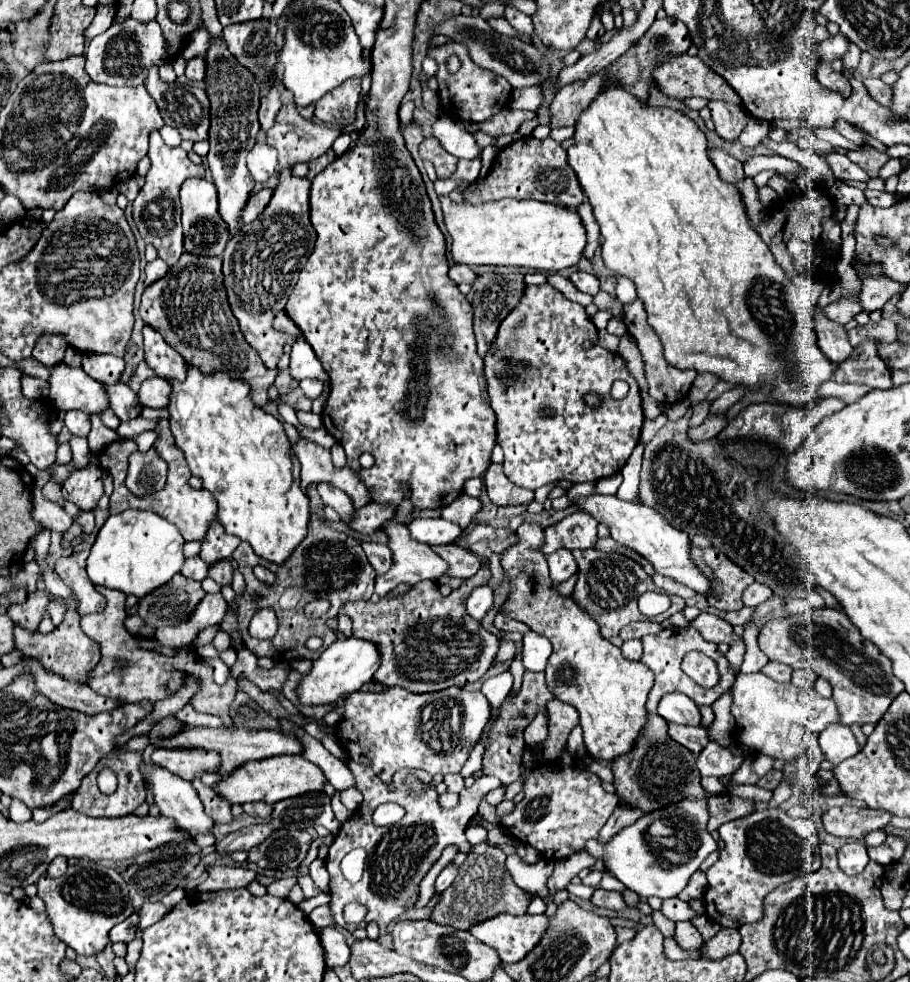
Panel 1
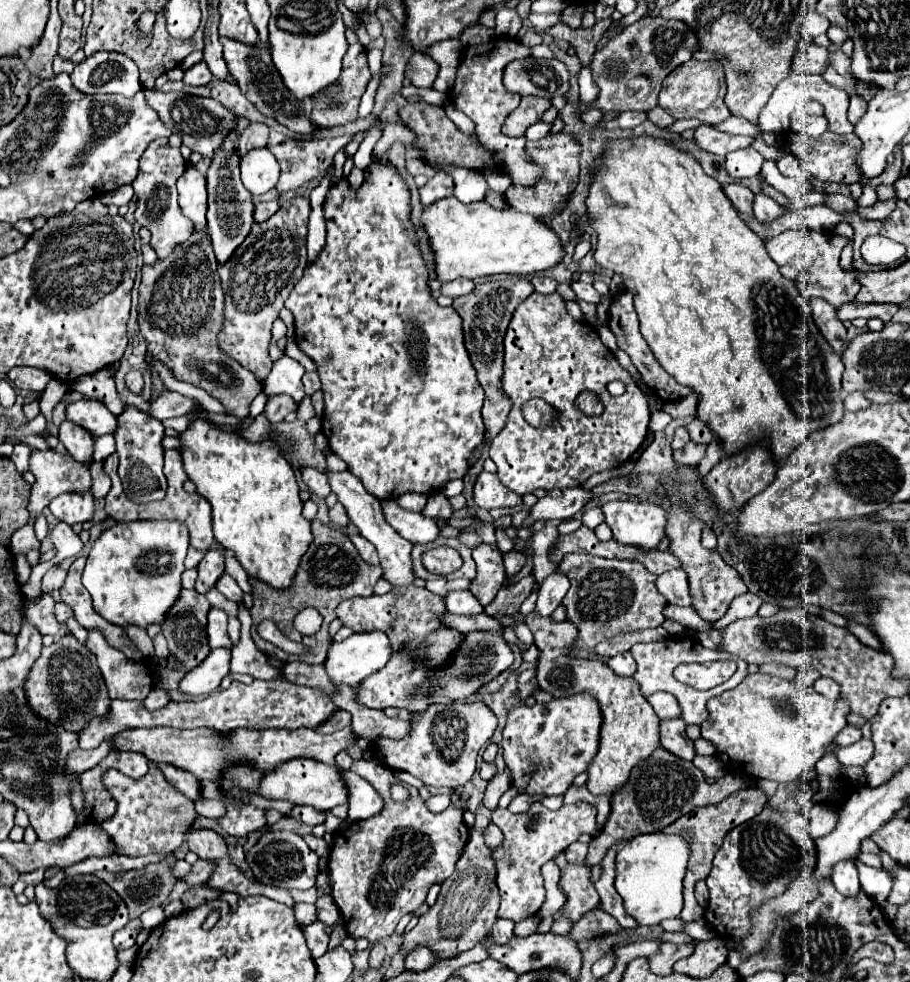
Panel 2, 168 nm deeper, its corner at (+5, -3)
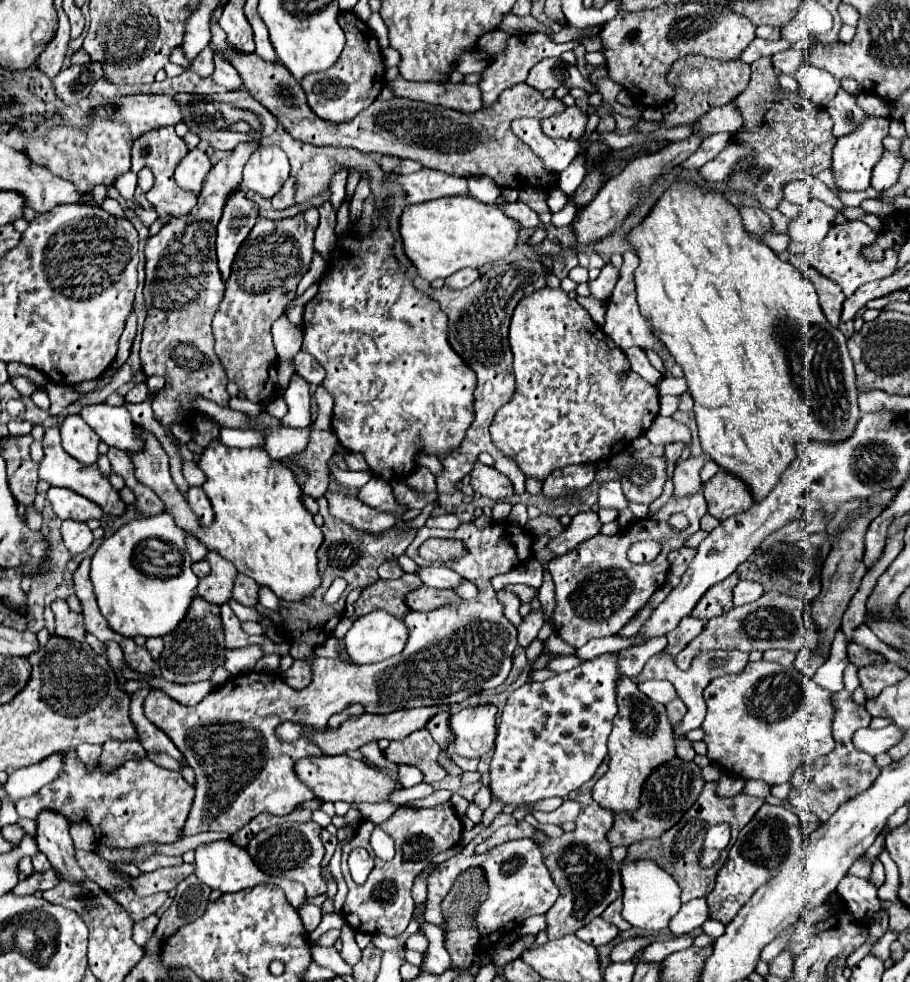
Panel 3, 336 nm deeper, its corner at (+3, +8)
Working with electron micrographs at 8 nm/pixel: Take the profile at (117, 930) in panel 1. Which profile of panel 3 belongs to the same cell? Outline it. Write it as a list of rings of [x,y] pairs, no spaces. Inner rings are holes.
[[[153,914],[151,918],[145,918],[143,922],[135,922],[133,926],[133,938],[135,938],[135,944],[139,946],[145,946],[149,942],[149,938],[153,936],[155,928],[157,928],[157,922],[159,918]]]

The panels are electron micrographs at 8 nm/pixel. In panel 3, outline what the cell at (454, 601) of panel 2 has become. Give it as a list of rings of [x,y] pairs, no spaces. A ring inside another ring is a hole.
[[[427,566],[427,568],[419,568],[419,578],[425,586],[433,586],[433,588],[453,588],[457,586],[463,578],[459,574],[455,574],[451,568],[447,566]]]

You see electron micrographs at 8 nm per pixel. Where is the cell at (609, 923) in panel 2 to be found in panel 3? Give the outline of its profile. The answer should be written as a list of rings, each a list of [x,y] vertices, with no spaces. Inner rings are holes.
[[[595,918],[595,922],[591,922],[591,926],[585,926],[585,928],[579,928],[575,934],[591,944],[591,946],[603,946],[603,944],[609,944],[615,936],[617,936],[617,928],[603,922],[603,918]]]

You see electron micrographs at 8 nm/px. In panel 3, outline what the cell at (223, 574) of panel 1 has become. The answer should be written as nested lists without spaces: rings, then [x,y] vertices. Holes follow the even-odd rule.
[[[239,574],[235,580],[235,590],[233,590],[233,598],[237,602],[241,602],[243,606],[255,606],[257,598],[259,598],[259,586],[255,580]]]

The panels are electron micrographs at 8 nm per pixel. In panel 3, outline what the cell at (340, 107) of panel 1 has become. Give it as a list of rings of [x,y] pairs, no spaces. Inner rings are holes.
[[[341,12],[337,20],[345,32],[345,48],[341,56],[329,70],[307,74],[301,80],[301,86],[305,90],[307,104],[319,118],[329,122],[349,122],[379,96],[385,86],[385,64],[375,32],[363,20],[359,20],[353,12]]]

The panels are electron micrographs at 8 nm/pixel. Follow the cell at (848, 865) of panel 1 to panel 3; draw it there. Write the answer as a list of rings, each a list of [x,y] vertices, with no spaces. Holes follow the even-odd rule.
[[[847,874],[843,882],[839,882],[837,892],[845,900],[845,906],[853,914],[853,918],[861,920],[863,926],[867,928],[871,924],[873,914],[881,908],[877,898],[877,888],[865,878]]]

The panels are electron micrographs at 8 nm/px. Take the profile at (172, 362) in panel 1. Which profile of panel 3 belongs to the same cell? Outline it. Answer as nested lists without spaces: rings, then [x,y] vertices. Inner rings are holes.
[[[237,398],[232,399],[230,401],[230,407],[232,409],[240,409],[241,412],[244,412],[251,417],[256,417],[263,412],[263,409],[258,403],[253,403],[246,398],[240,398],[240,401],[238,401]]]

